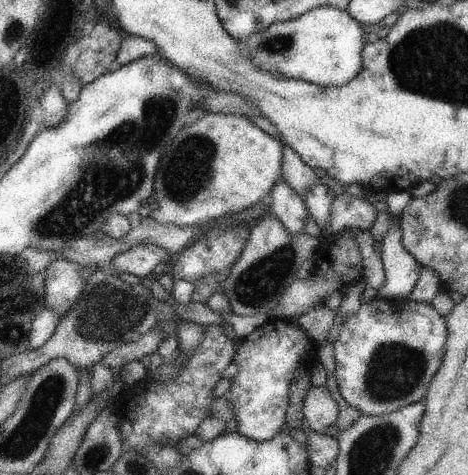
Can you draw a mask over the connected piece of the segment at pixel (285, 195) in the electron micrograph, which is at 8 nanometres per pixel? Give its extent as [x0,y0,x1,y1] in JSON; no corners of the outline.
[269,178,307,237]

